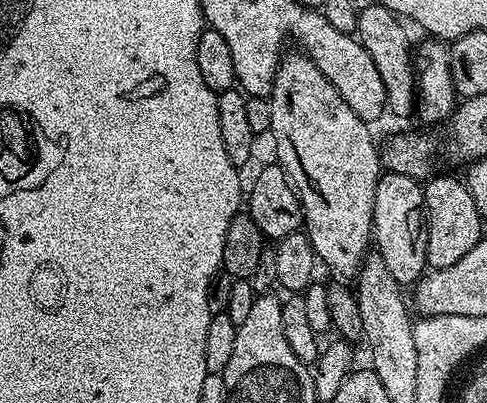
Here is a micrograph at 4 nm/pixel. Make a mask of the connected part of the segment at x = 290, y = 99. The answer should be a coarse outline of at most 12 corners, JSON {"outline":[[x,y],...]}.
{"outline":[[302,52],[271,129],[315,257],[351,280],[373,242],[381,150]]}

